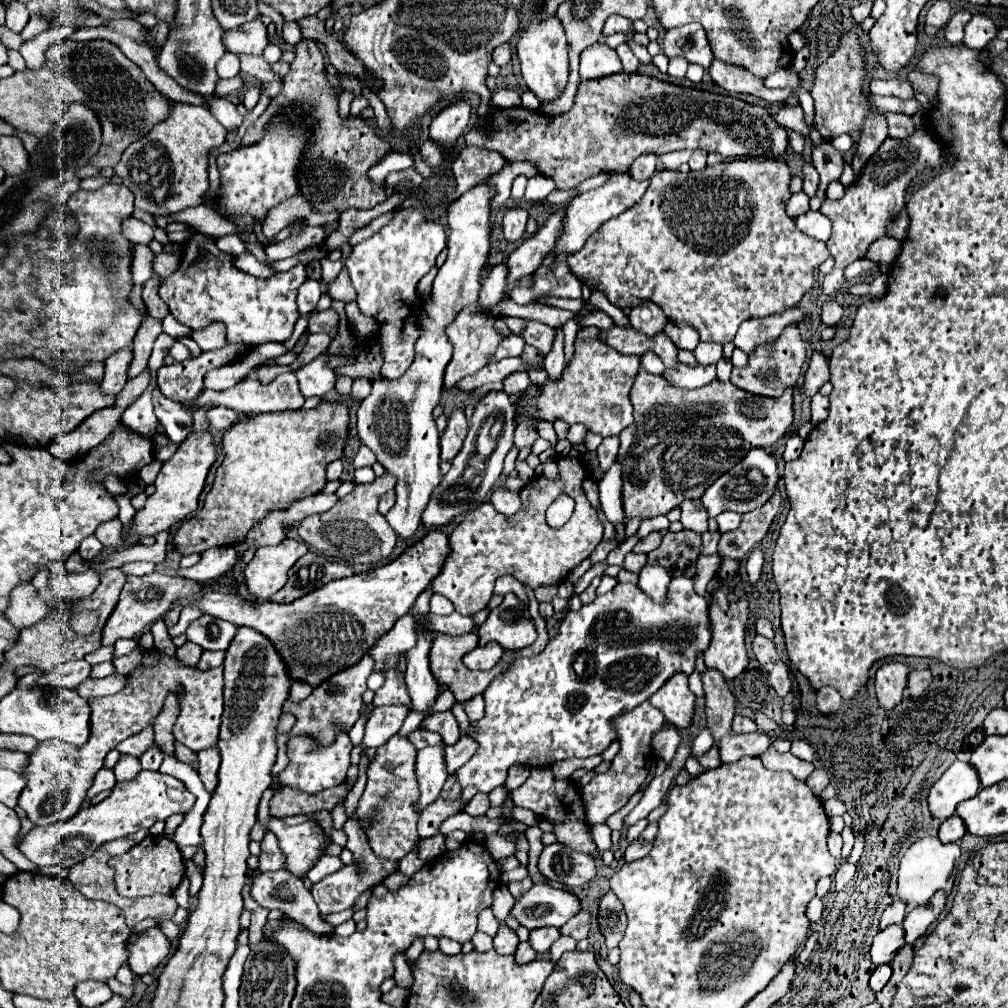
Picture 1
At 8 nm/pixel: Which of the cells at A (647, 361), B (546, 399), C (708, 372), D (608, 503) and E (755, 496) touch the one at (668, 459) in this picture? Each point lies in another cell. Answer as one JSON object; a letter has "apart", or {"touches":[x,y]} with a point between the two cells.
{"A":{"touches":[650,373]},"B":{"touches":[631,404]},"C":{"touches":[685,387]},"D":{"touches":[623,485]},"E":{"touches":[731,467]}}

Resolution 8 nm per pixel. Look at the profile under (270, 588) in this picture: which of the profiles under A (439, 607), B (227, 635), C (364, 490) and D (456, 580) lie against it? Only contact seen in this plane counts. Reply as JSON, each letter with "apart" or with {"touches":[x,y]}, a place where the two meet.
{"A":"apart","B":"apart","C":{"touches":[304,542]},"D":"apart"}

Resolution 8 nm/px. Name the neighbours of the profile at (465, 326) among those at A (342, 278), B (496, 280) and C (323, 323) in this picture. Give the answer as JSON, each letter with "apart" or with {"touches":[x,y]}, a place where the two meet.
{"A":"apart","B":{"touches":[483,306]},"C":"apart"}

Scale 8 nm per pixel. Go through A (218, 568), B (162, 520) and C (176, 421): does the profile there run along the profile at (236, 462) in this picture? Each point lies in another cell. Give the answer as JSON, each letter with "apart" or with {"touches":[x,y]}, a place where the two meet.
{"A":{"touches":[217,546]},"B":{"touches":[187,517]},"C":"apart"}

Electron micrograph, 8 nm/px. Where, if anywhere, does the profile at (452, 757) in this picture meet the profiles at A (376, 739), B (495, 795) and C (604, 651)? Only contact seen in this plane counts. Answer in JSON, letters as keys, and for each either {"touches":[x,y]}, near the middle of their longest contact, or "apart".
{"A":"apart","B":"apart","C":{"touches":[472,754]}}

